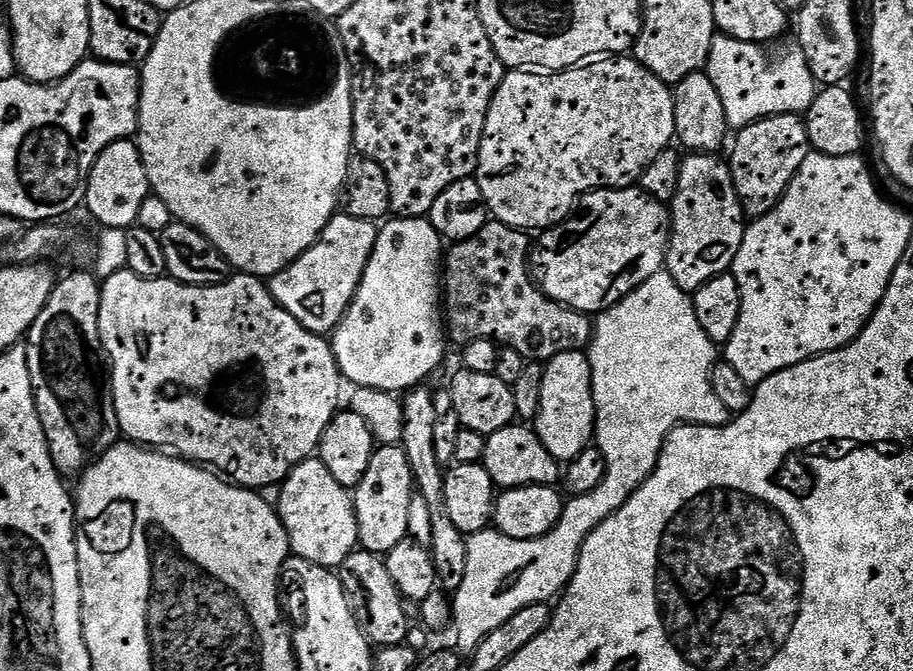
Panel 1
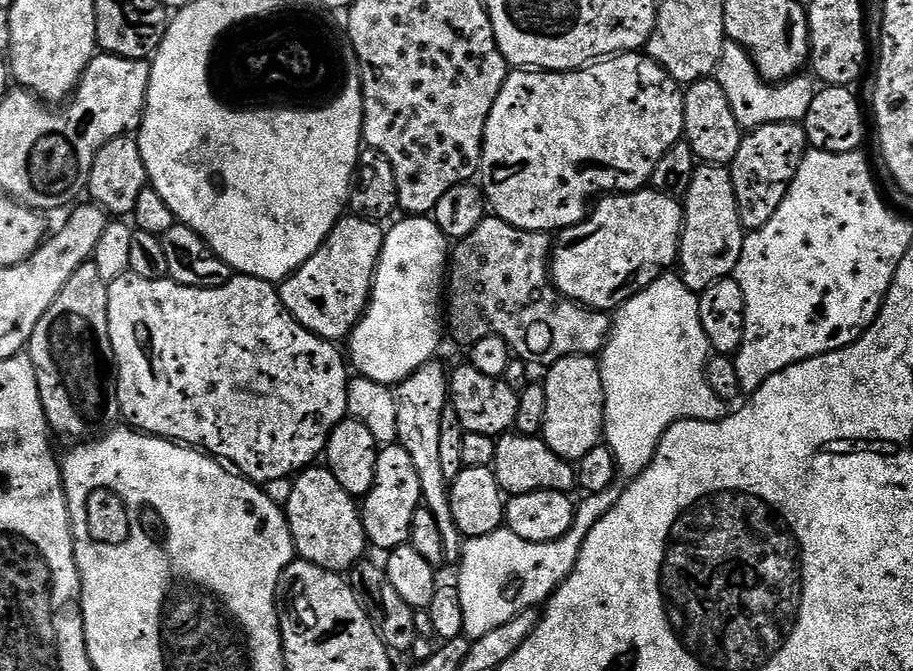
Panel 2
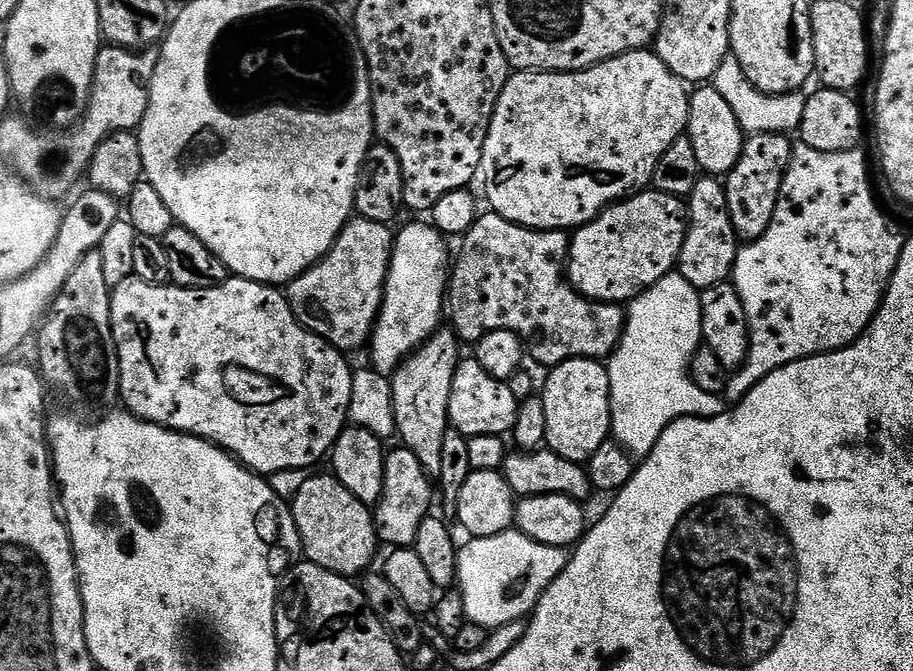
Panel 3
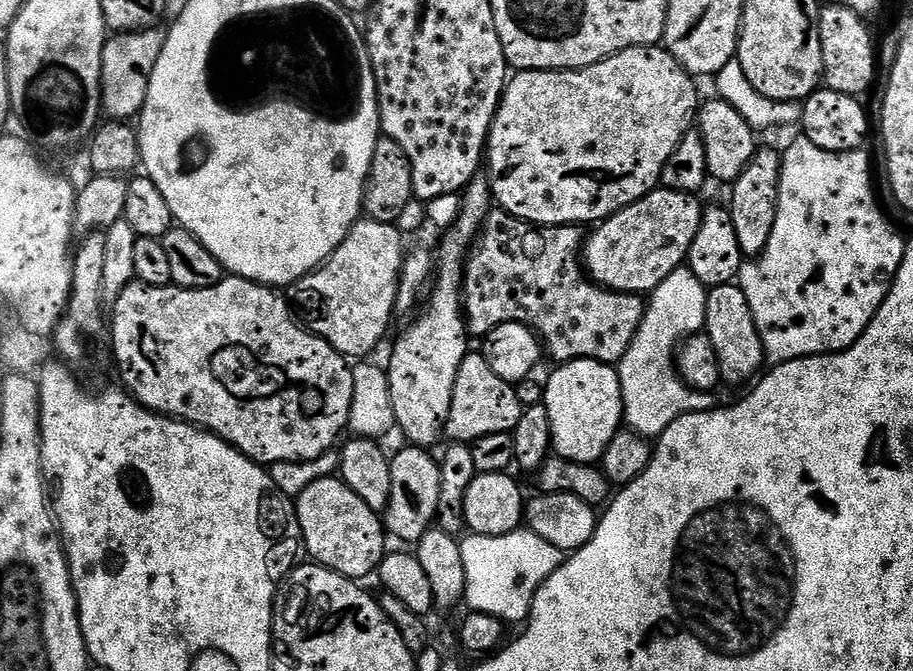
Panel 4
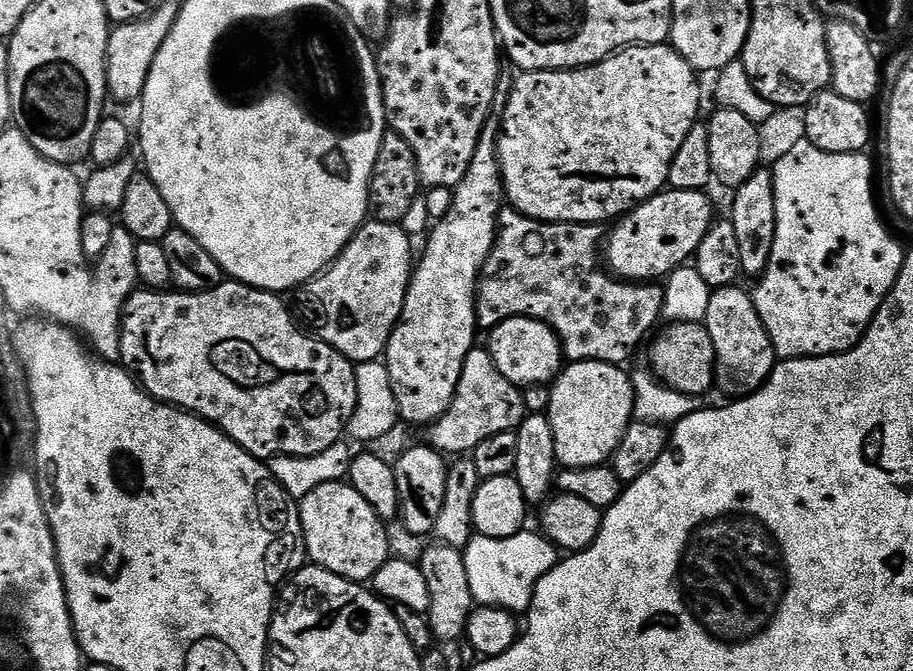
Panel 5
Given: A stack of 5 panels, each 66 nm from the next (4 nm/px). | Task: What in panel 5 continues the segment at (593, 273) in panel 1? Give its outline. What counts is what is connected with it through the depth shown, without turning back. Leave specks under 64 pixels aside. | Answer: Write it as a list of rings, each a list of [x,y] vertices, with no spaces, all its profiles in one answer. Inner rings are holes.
[[[661,190],[636,205],[631,212],[619,217],[614,224],[616,229],[607,233],[606,243],[602,248],[607,271],[624,282],[656,282],[667,277],[669,272],[681,267],[685,262],[691,261],[704,233],[714,223],[712,204],[704,195],[703,191]]]

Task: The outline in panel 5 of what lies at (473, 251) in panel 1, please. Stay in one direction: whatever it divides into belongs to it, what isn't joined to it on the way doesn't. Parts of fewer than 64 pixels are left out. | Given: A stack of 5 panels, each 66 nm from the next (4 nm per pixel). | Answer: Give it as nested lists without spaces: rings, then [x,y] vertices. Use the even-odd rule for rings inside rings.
[[[511,206],[501,207],[496,238],[492,243],[492,249],[488,257],[483,266],[480,267],[480,276],[476,282],[476,318],[479,327],[491,330],[498,327],[503,320],[525,316],[531,320],[540,320],[556,333],[556,339],[560,342],[560,350],[565,361],[589,360],[590,362],[606,362],[617,366],[627,365],[628,355],[631,354],[636,343],[643,338],[656,319],[658,321],[661,319],[664,309],[664,290],[656,282],[621,282],[611,272],[605,270],[602,267],[602,241],[605,236],[605,229],[599,224],[557,224],[555,222],[533,220],[532,217],[522,215],[521,212],[517,212]]]

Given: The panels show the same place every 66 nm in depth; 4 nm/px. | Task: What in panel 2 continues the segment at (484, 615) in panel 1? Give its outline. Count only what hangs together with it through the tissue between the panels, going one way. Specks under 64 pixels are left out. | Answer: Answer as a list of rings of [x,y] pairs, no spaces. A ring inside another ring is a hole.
[[[665,274],[659,276],[650,286],[646,286],[636,296],[631,296],[625,304],[615,309],[612,321],[612,333],[608,335],[608,344],[603,352],[599,353],[598,363],[600,365],[600,377],[604,387],[604,434],[610,451],[616,456],[616,467],[621,477],[635,478],[641,476],[650,466],[654,458],[656,448],[660,445],[665,430],[672,424],[677,424],[680,420],[722,420],[726,415],[725,401],[719,400],[714,394],[714,390],[708,385],[707,366],[710,359],[710,345],[706,338],[706,330],[702,330],[702,318],[698,314],[698,302],[700,301],[697,293],[691,292],[684,281],[676,274]],[[613,486],[594,498],[584,498],[576,508],[572,529],[565,536],[550,542],[526,542],[518,534],[501,530],[485,536],[465,539],[458,561],[464,632],[477,638],[510,622],[519,612],[543,605],[574,570],[584,540],[590,530],[618,502],[621,489]]]

